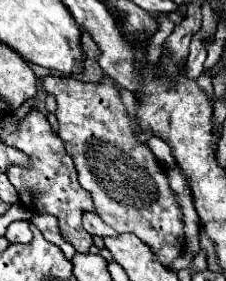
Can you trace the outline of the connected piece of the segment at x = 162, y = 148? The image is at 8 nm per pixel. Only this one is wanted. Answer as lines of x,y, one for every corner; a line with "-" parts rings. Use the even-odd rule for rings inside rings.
154,136
154,138
148,140
148,146
150,146
152,152
156,154
156,158
160,158
160,160
172,160
172,166
176,166
174,154
172,154
172,150
170,150
170,146
168,146
168,142
166,142
164,138

